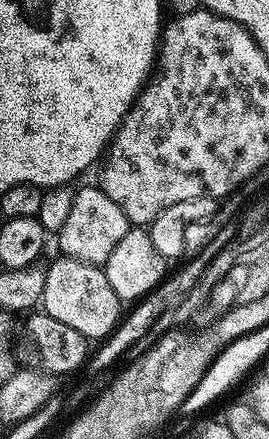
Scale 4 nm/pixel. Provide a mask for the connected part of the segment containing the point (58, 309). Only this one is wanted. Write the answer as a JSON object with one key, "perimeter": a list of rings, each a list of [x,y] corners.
{"perimeter":[[[58,256],[53,266],[45,272],[43,295],[39,298],[44,312],[49,313],[59,323],[75,327],[84,337],[105,339],[117,328],[123,317],[123,302],[117,292],[107,283],[104,268],[95,265],[84,265],[73,257]]]}

